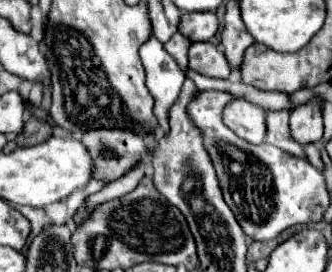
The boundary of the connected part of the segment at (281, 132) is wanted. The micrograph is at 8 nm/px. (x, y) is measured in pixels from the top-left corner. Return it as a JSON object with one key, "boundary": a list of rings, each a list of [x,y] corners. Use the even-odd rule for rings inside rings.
{"boundary":[[[269,111],[267,113],[267,139],[265,143],[271,143],[279,147],[285,153],[291,153],[295,157],[305,157],[301,151],[295,151],[295,141],[289,137],[289,111]]]}

